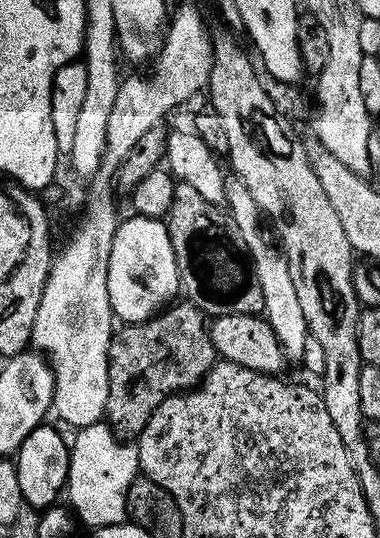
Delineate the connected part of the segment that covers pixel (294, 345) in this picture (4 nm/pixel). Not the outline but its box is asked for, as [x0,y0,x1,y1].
[225,180,308,359]

